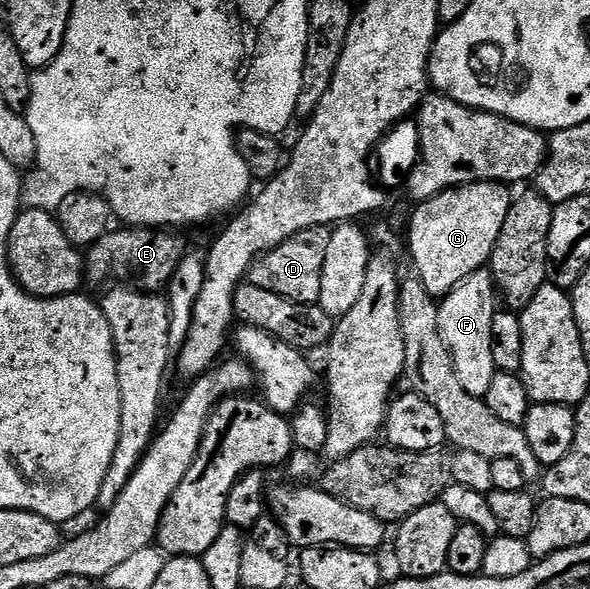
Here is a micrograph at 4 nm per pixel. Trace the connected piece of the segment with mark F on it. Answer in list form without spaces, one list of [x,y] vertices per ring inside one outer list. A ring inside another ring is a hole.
[[[489,271],[474,272],[460,286],[456,286],[438,304],[439,326],[443,340],[450,351],[451,360],[454,363],[455,376],[460,380],[463,390],[468,395],[485,398],[488,394],[488,386],[492,386],[492,378],[495,374],[495,366],[492,362],[492,318],[496,311],[496,289],[494,278]]]

